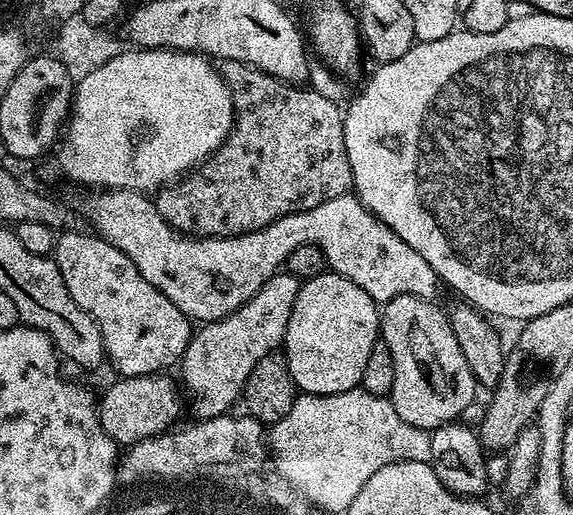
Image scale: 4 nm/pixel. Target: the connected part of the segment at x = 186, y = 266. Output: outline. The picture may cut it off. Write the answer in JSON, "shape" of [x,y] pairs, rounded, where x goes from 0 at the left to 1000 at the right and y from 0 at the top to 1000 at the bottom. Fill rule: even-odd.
{"shape":[[[176,367],[148,394],[145,417],[154,439],[175,462],[183,464],[208,491],[215,491],[250,530],[250,546],[264,546],[305,600],[312,600],[332,623],[346,629],[373,627],[379,619],[396,616],[405,604],[414,604],[462,548],[485,532],[499,517],[503,495],[513,491],[522,478],[553,478],[562,487],[569,513],[588,532],[606,538],[606,546],[620,546],[627,561],[640,569],[640,577],[653,581],[660,592],[681,588],[698,573],[723,573],[733,581],[761,583],[766,544],[759,522],[717,483],[693,454],[668,429],[661,429],[640,408],[623,384],[621,377],[593,379],[583,386],[564,390],[550,398],[550,406],[524,410],[513,417],[494,421],[473,437],[450,449],[426,449],[421,456],[398,456],[387,464],[346,460],[342,456],[318,456],[298,439],[277,414],[272,392],[258,377],[230,367]]]}

